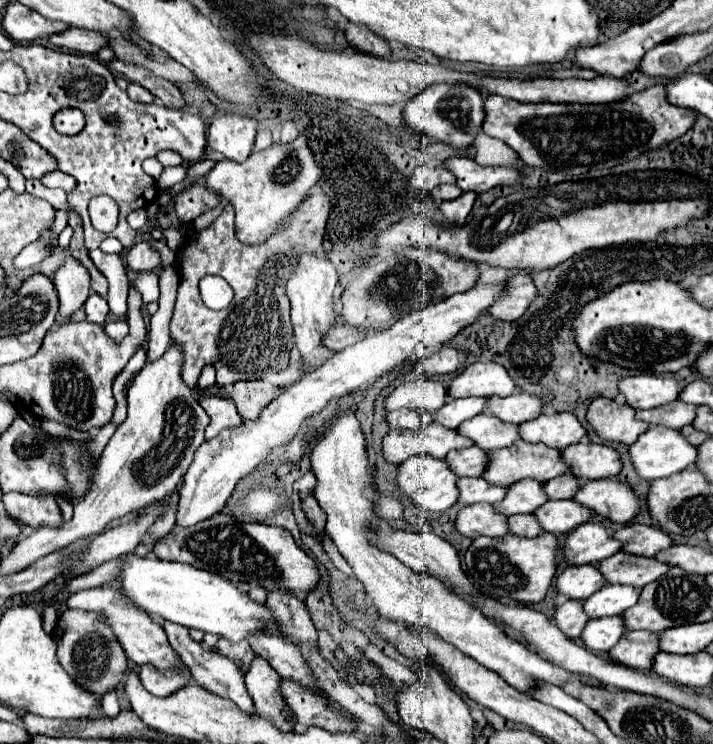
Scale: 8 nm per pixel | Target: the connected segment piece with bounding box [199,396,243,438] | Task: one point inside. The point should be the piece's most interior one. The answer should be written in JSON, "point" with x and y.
{"point":[223,415]}

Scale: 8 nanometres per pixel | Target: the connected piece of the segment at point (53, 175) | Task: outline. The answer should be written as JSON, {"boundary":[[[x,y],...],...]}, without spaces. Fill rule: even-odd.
{"boundary":[[[59,170],[47,172],[47,174],[41,178],[41,182],[43,182],[47,188],[63,188],[63,190],[67,190],[67,192],[69,192],[71,188],[75,188],[75,178],[67,176],[67,174],[59,172]]]}

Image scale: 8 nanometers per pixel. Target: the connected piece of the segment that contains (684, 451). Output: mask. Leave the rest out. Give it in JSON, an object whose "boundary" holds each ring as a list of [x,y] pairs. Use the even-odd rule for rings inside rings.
{"boundary":[[[651,426],[647,432],[643,432],[643,436],[639,436],[639,440],[635,444],[629,446],[629,458],[633,468],[637,470],[637,474],[651,482],[657,478],[667,478],[671,474],[677,474],[685,468],[695,466],[695,456],[697,456],[697,448],[691,446],[679,430],[671,430],[671,428],[659,428],[659,426]]]}

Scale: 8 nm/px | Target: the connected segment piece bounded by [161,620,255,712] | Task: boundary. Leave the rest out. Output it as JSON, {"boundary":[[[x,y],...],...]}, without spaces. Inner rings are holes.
{"boundary":[[[161,620],[161,626],[163,630],[167,632],[167,638],[171,642],[171,646],[183,656],[183,662],[189,666],[191,670],[191,678],[201,684],[203,688],[223,696],[223,698],[229,698],[233,700],[239,708],[243,708],[245,712],[255,712],[255,706],[253,706],[253,700],[245,688],[245,676],[235,668],[235,664],[231,664],[231,660],[227,660],[225,656],[209,650],[209,648],[203,648],[199,642],[195,642],[191,636],[189,636],[189,630],[175,624],[175,622],[169,622],[169,620]]]}

